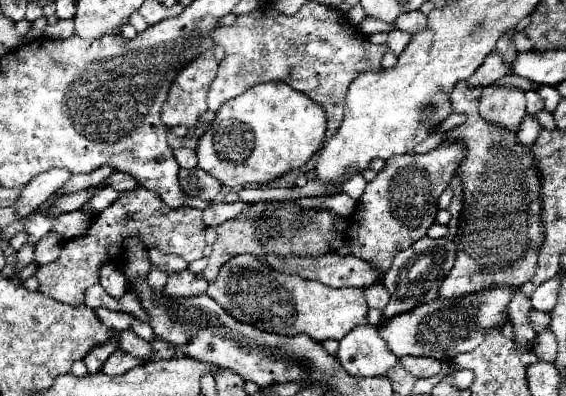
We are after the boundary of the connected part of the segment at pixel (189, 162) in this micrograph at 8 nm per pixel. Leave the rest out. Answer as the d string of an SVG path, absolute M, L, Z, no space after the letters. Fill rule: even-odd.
M183 147L174 150L176 161L180 163L180 167L184 169L194 169L198 165L198 157L196 151L190 147Z

